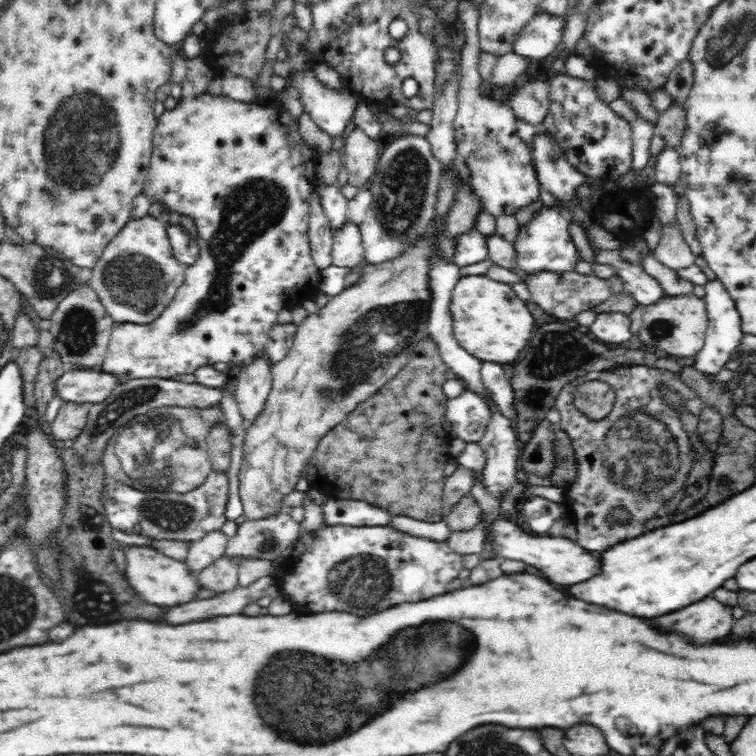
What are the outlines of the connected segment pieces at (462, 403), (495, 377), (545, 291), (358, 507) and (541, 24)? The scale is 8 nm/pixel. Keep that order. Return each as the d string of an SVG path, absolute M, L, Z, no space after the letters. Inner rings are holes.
M465 389L461 394L454 398L449 398L445 404L444 418L447 421L448 432L454 437L462 438L468 442L478 442L485 433L490 411L485 400L476 396L473 392Z
M484 361L480 364L480 374L486 391L490 391L494 396L494 401L498 403L500 411L510 419L514 419L515 410L513 407L513 390L510 376L506 376L504 368L496 362Z
M538 272L538 274L526 273L526 276L529 276L526 285L534 302L549 314L568 322L573 322L573 316L580 311L592 310L613 294L624 292L622 280L616 275L610 279L600 279L578 272Z
M329 498L322 506L324 527L334 526L386 526L390 513L357 500Z
M546 14L532 16L532 18L524 24L524 28L516 34L516 38L514 38L514 42L512 42L511 52L530 60L547 58L549 55L556 53L555 48L561 44L564 30L565 21L563 18Z

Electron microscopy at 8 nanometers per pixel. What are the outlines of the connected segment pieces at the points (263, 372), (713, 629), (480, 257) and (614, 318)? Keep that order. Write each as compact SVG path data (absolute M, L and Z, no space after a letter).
M262 352L237 377L234 394L246 422L251 421L264 406L272 386L272 365L272 361Z
M702 598L680 612L662 616L660 624L664 624L664 628L680 628L680 632L688 632L688 636L696 636L696 640L714 640L730 634L734 616L732 606L720 604L714 598Z
M475 227L458 233L453 238L453 256L459 267L489 261L485 235Z
M600 312L588 328L605 343L623 343L632 338L632 321L622 312Z

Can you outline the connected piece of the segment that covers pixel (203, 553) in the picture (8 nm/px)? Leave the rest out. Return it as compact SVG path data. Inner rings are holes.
M222 531L210 532L200 541L190 542L188 554L184 560L187 569L197 574L200 570L208 568L210 564L224 557L224 550L228 544L228 536L224 536Z

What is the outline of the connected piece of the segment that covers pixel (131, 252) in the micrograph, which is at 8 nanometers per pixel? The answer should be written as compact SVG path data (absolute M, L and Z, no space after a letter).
M148 214L140 220L128 221L118 232L118 236L108 244L92 269L94 276L89 286L98 294L100 302L117 323L148 324L156 320L156 317L174 300L180 286L184 284L185 268L174 256L167 224Z

